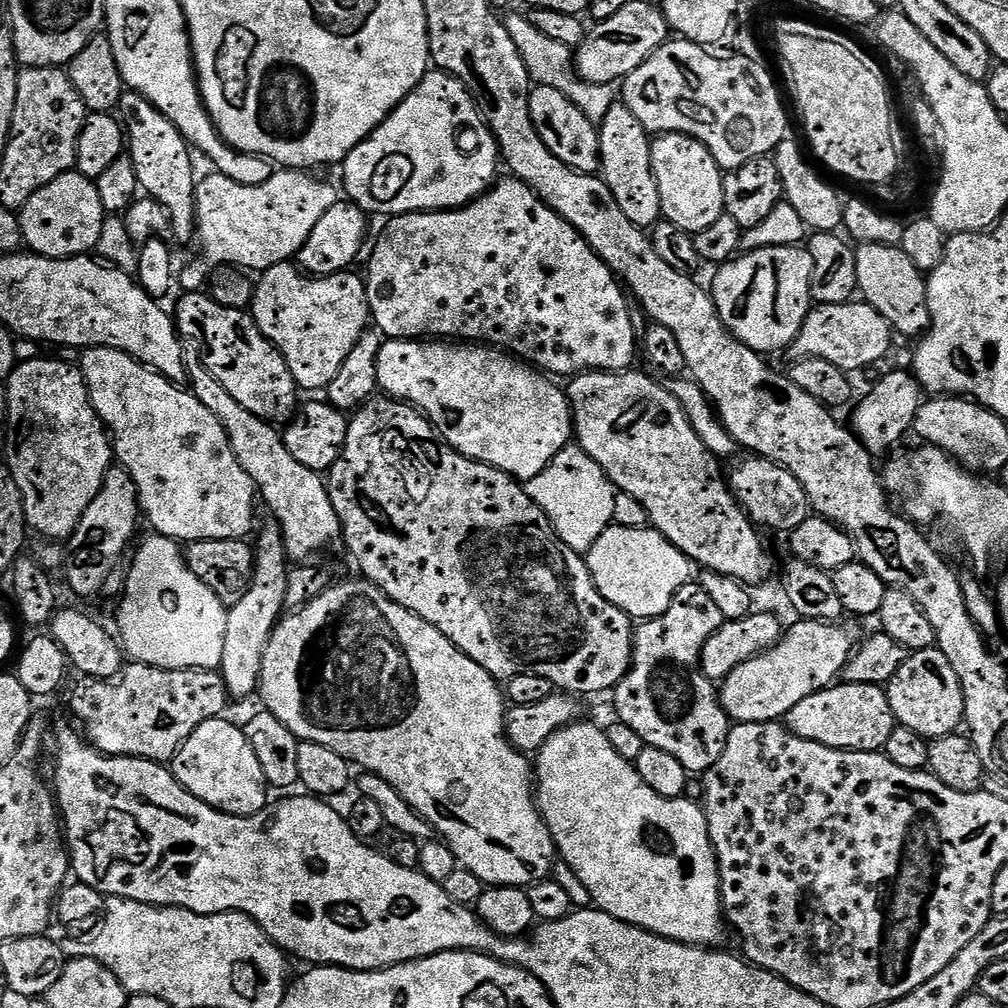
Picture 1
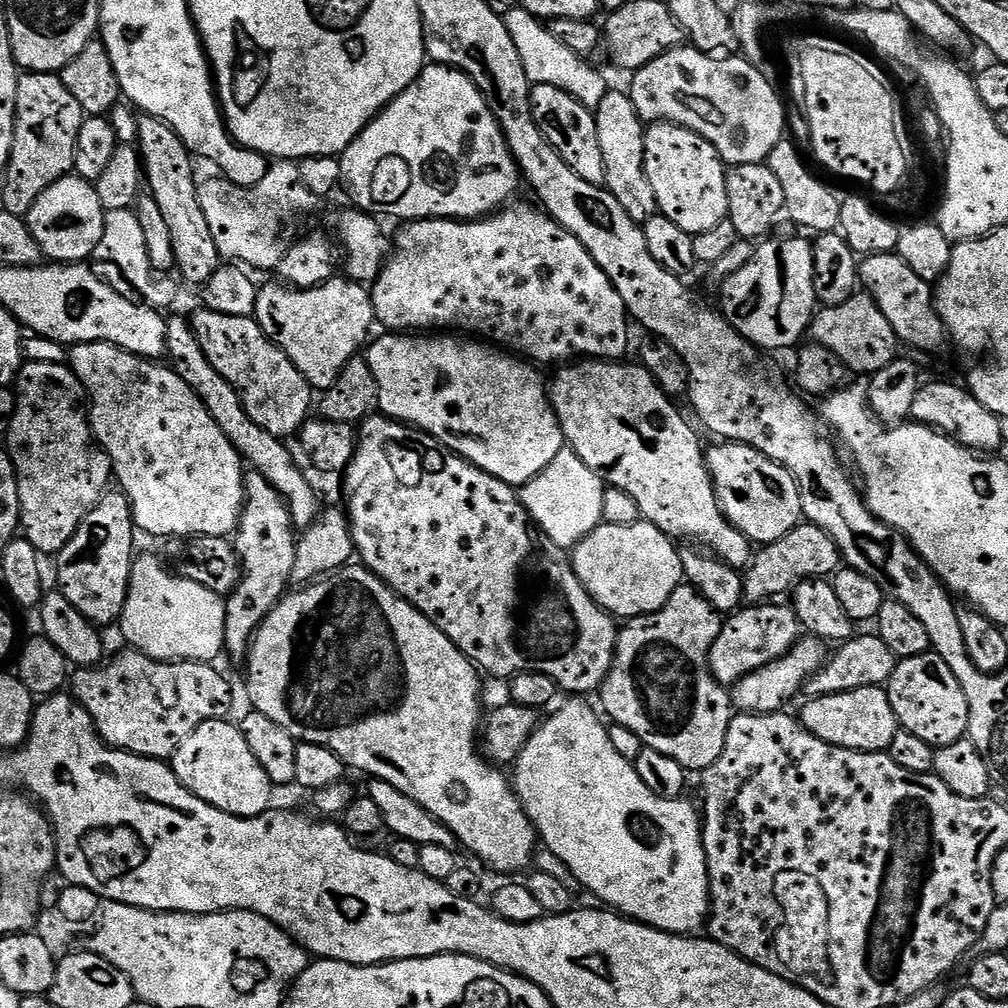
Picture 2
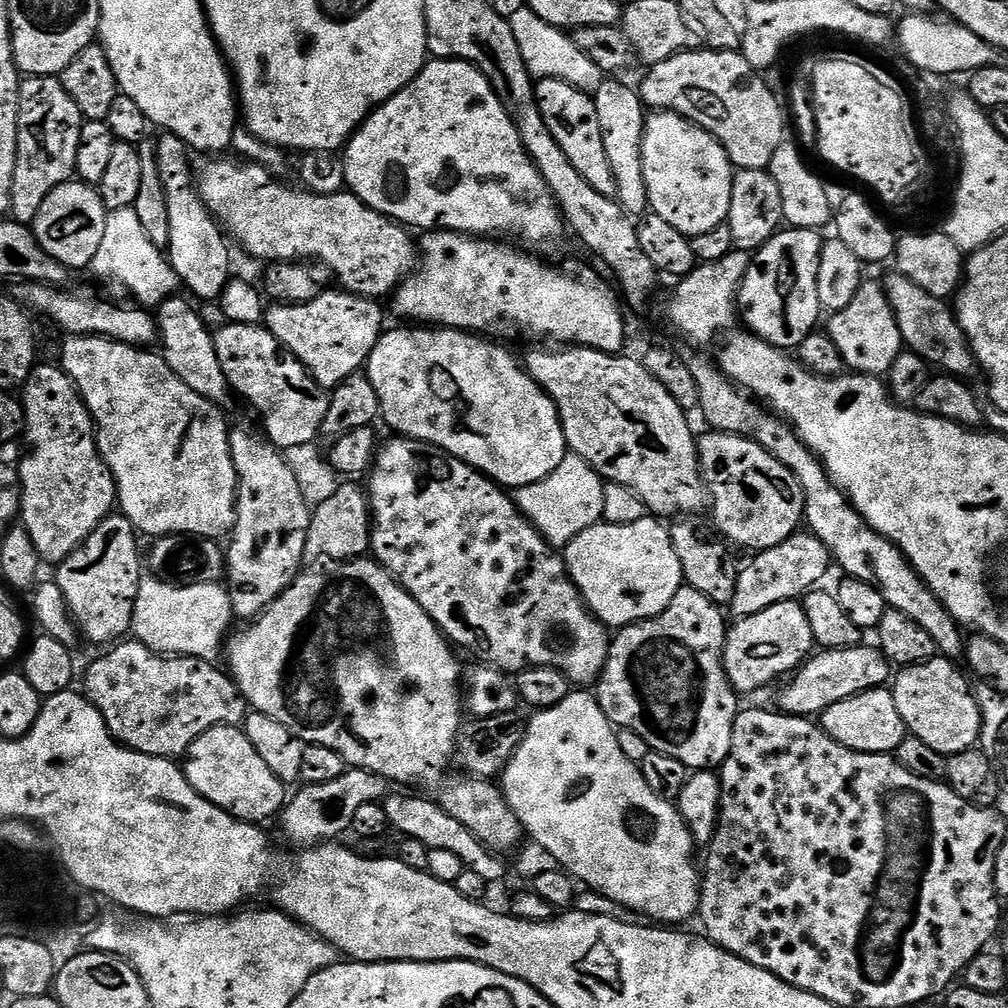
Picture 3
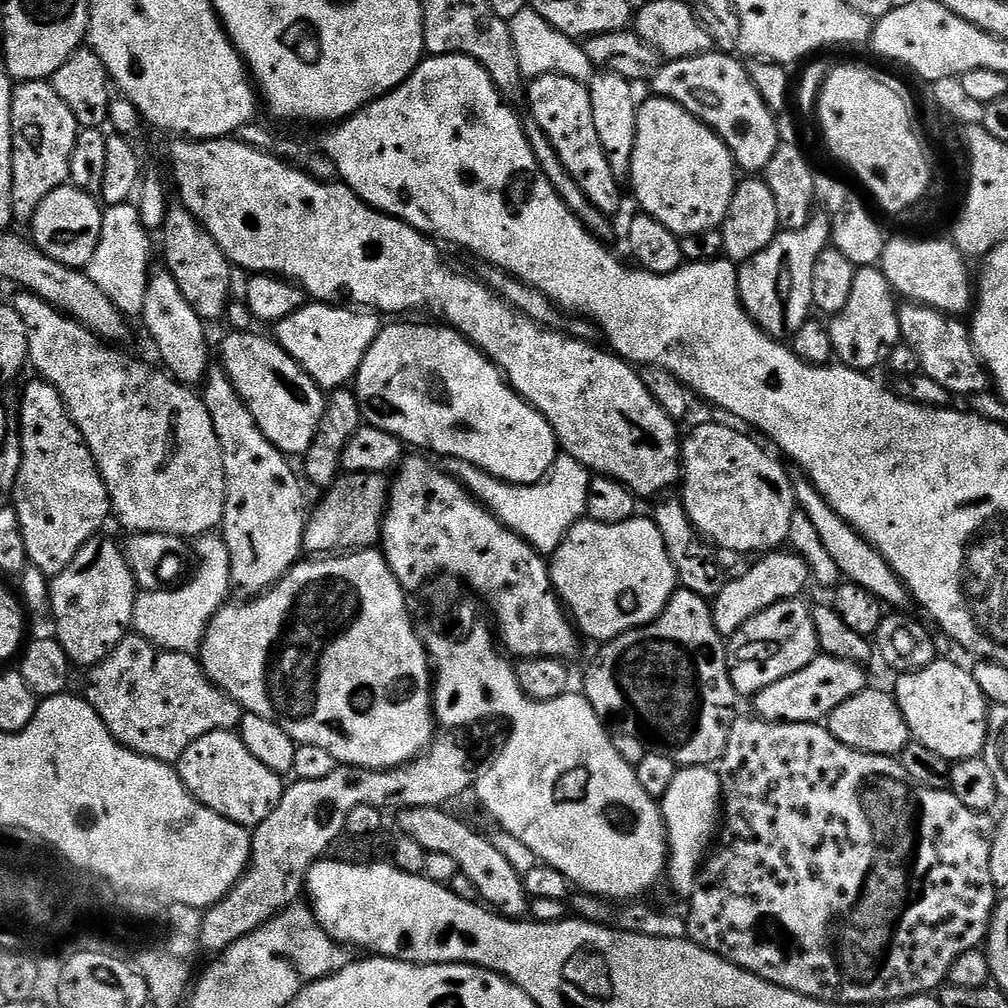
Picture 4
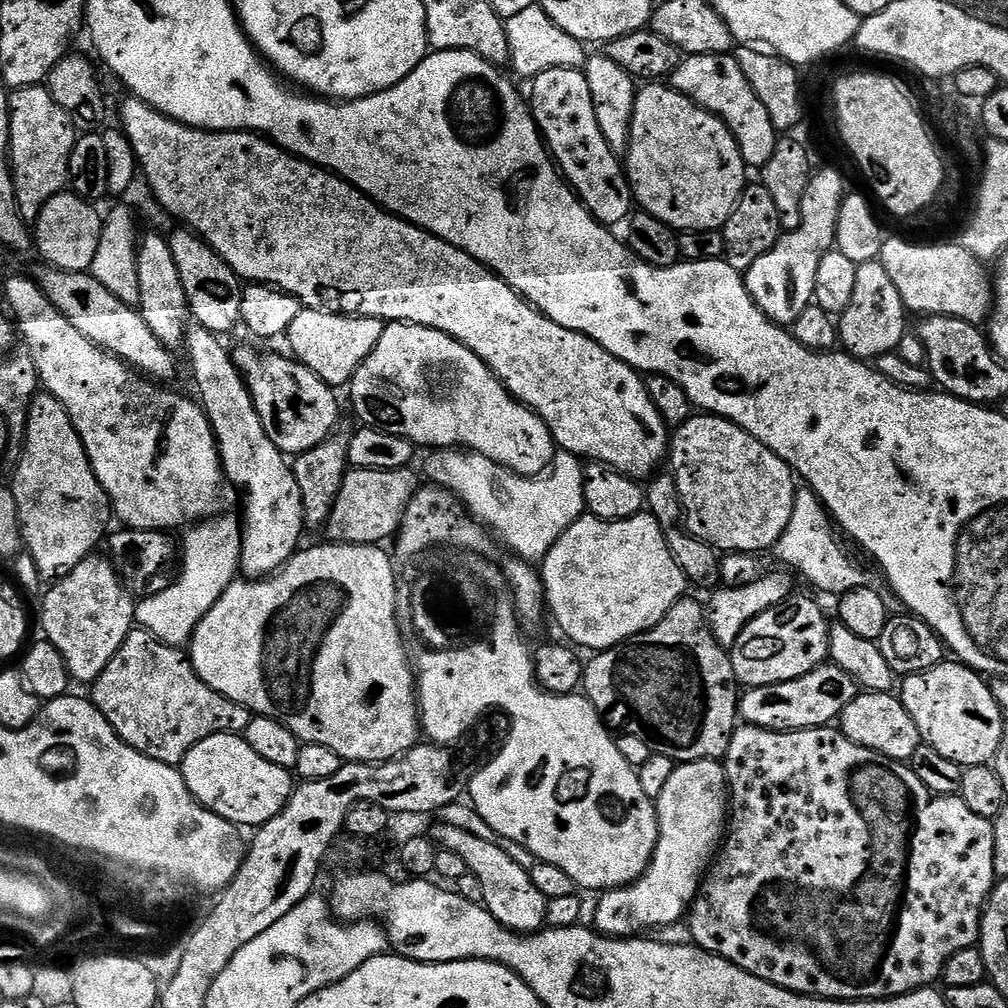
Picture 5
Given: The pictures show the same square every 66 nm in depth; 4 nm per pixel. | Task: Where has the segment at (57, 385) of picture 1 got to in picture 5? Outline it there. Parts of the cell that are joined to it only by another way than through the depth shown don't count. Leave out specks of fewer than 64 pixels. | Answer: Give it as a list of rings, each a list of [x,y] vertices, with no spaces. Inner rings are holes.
[[[41,391],[28,407],[28,427],[24,429],[20,454],[20,465],[16,477],[10,480],[10,487],[14,502],[18,502],[24,548],[34,558],[41,581],[59,582],[78,562],[99,549],[96,547],[100,539],[102,544],[109,531],[108,523],[114,520],[112,506],[90,466],[82,438],[74,430],[74,422],[70,422],[70,414],[66,414],[62,402],[49,392]]]

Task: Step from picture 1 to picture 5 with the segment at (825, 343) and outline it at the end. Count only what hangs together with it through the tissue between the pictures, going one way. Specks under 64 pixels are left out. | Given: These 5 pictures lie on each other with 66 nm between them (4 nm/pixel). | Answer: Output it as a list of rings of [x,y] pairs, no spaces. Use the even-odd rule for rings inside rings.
[[[871,260],[865,264],[857,264],[858,278],[854,285],[854,294],[850,298],[850,306],[838,317],[838,327],[840,329],[840,344],[847,355],[856,357],[861,362],[875,362],[879,356],[887,356],[895,353],[906,335],[904,328],[910,319],[902,302],[902,294],[898,294],[898,286],[894,286],[890,274],[886,274],[886,266],[882,266],[879,260]]]

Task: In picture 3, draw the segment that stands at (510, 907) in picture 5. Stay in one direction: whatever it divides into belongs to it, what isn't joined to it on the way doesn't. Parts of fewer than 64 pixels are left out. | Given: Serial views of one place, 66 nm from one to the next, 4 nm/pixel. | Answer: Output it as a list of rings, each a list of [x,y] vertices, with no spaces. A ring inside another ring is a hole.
[[[389,794],[384,797],[382,803],[386,810],[389,829],[393,833],[401,832],[399,834],[401,837],[422,842],[429,850],[450,850],[450,854],[462,858],[465,868],[474,870],[474,874],[482,874],[486,881],[495,882],[502,879],[504,864],[500,860],[503,859],[497,853],[491,852],[482,842],[478,842],[478,838],[474,838],[474,834],[470,834],[470,830],[466,830],[462,822],[450,818],[450,814],[446,814],[446,810],[438,807],[435,800],[420,796]]]

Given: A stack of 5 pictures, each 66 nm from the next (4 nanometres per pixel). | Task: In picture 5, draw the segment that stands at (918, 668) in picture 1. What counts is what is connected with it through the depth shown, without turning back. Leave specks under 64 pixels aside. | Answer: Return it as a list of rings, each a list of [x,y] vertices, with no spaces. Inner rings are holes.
[[[945,662],[925,672],[903,677],[898,684],[898,695],[910,718],[914,718],[914,726],[918,726],[921,741],[927,747],[938,750],[942,758],[950,758],[950,762],[963,769],[995,761],[996,751],[1002,742],[1002,730],[1006,727],[1006,716],[1000,711],[998,702],[994,702],[989,681],[981,673],[967,664]]]

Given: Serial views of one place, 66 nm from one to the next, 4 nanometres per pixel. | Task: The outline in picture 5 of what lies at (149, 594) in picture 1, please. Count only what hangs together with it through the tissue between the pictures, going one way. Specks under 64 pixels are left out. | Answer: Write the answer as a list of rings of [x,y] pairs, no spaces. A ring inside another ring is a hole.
[[[212,532],[208,536],[208,544],[216,548],[216,552],[204,552],[200,544],[192,544],[188,548],[188,557],[184,560],[184,573],[177,584],[169,588],[161,587],[151,596],[143,597],[136,604],[136,619],[139,627],[161,640],[164,644],[179,645],[179,640],[187,641],[194,634],[198,622],[218,602],[218,598],[232,583],[238,572],[238,556],[228,545],[228,536],[224,532]],[[204,552],[204,553],[203,553]],[[164,588],[164,589],[163,589]]]

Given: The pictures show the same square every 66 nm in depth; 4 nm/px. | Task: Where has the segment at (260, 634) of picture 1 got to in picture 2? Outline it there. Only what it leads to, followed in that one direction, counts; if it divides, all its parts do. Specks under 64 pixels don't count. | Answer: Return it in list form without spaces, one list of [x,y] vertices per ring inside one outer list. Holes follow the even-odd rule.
[[[249,471],[244,478],[244,509],[240,515],[240,527],[234,536],[242,575],[239,586],[230,593],[224,605],[224,652],[230,659],[247,661],[248,650],[260,623],[289,591],[297,539],[298,529],[292,522],[288,503],[262,473]]]

